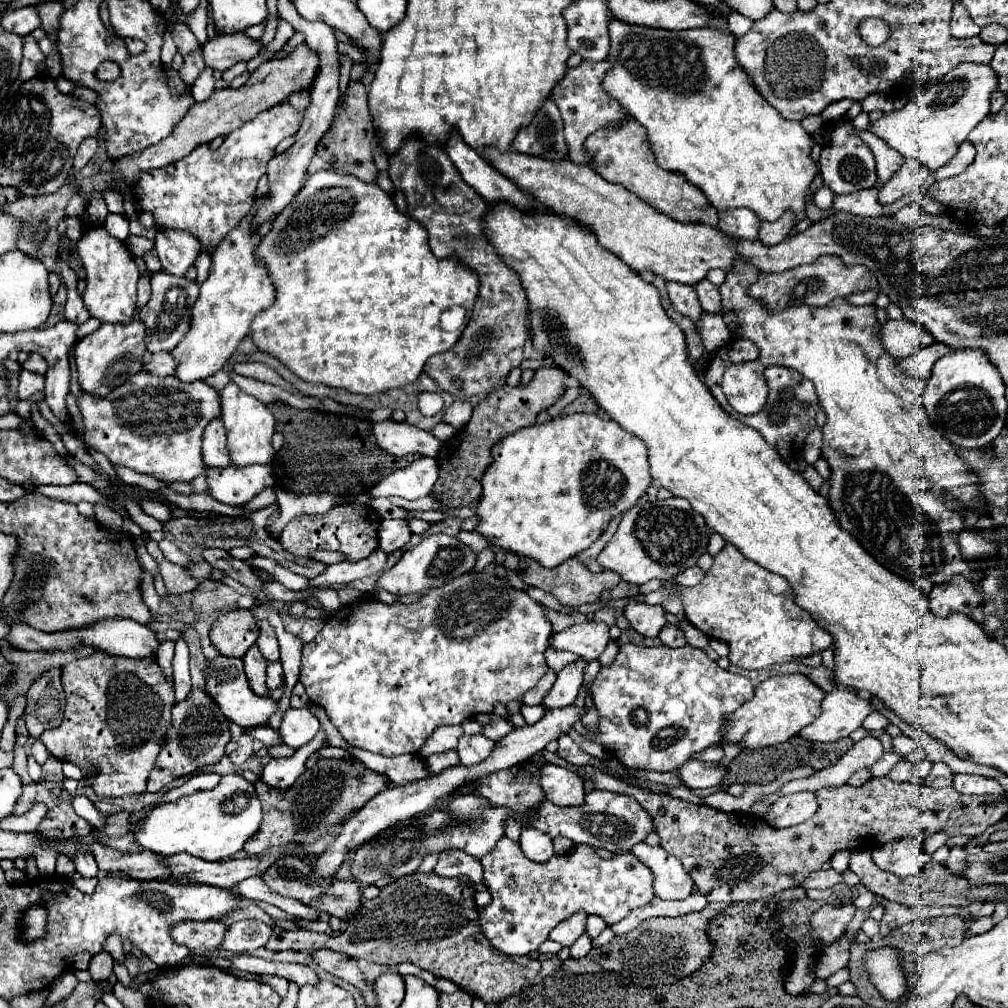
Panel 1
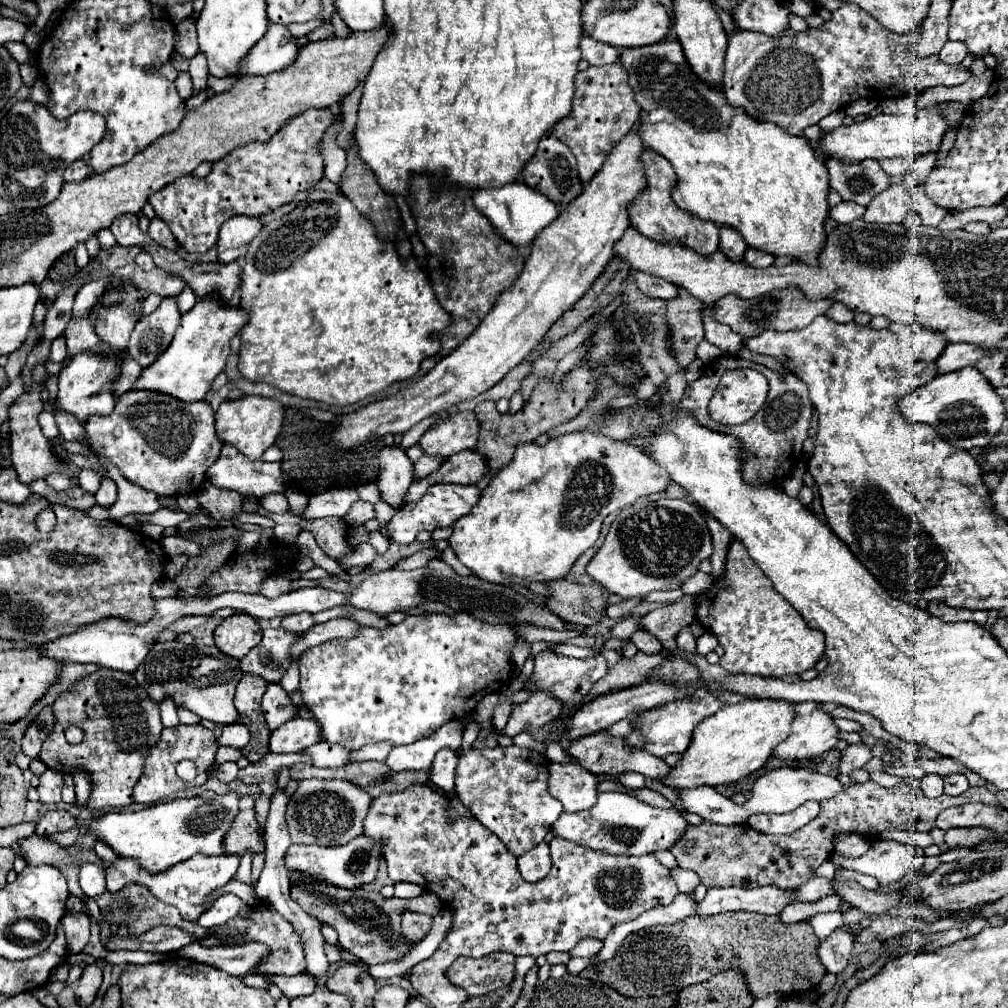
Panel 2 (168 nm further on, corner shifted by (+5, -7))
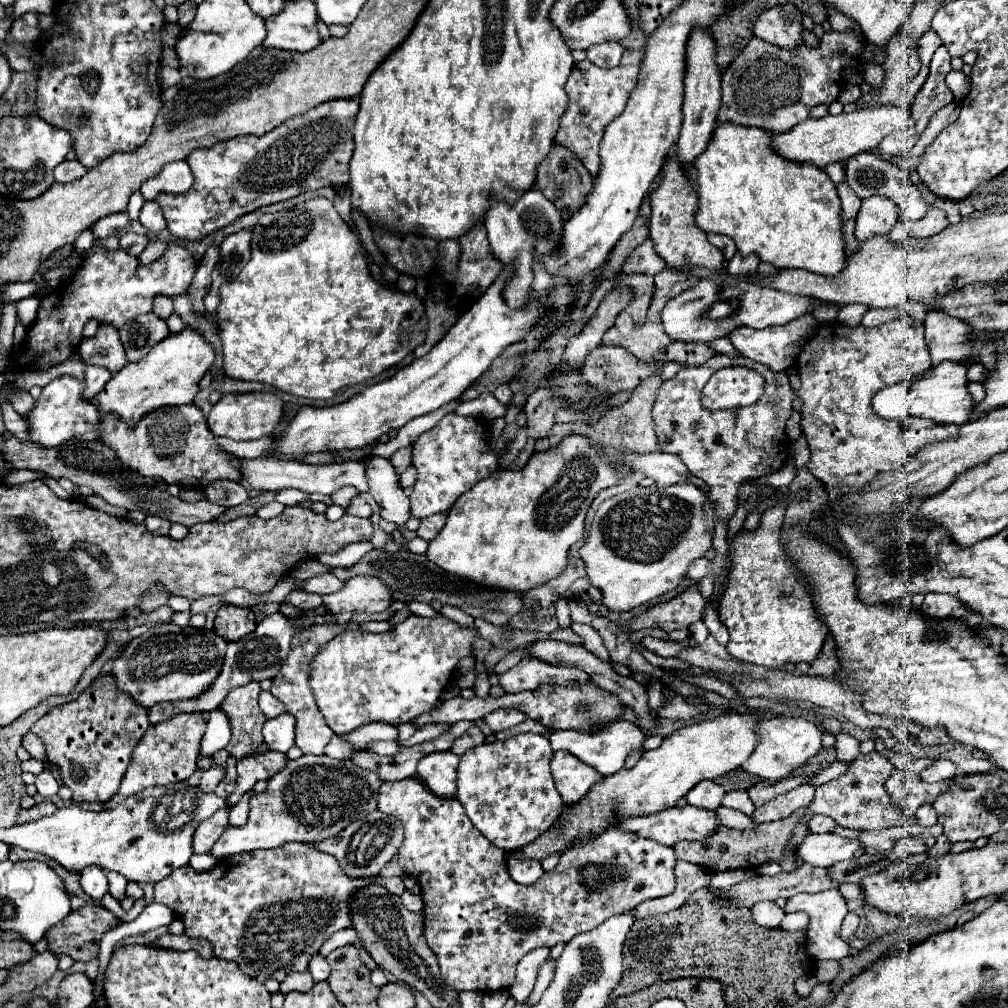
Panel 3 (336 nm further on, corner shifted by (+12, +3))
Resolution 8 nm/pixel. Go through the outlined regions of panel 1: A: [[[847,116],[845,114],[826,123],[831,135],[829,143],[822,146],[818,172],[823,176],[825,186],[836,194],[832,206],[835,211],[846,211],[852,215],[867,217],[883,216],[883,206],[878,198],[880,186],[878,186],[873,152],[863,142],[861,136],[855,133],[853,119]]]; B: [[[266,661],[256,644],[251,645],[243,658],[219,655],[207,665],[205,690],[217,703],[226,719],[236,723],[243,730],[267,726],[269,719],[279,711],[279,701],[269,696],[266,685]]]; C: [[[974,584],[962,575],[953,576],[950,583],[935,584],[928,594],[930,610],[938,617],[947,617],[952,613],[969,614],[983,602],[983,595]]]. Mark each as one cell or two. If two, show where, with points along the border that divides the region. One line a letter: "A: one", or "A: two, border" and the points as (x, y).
A: two, border (877, 186), (860, 188), (852, 193), (836, 194)
B: two, border (242, 658), (248, 686), (257, 694), (268, 694)
C: one

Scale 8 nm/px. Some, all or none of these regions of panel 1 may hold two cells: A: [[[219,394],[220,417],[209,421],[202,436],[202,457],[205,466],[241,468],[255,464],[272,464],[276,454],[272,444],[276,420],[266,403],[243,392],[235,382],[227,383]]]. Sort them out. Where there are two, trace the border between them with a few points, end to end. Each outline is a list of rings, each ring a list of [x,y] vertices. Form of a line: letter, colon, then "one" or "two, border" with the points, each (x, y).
A: two, border (220, 417), (225, 431), (225, 443), (231, 465)

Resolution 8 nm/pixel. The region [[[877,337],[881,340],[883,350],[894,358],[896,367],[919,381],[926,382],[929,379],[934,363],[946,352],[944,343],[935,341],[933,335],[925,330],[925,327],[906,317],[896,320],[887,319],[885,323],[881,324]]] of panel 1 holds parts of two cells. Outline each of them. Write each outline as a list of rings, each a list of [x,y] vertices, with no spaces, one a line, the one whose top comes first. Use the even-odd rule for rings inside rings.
[[[887,319],[881,324],[877,337],[883,350],[893,358],[909,357],[935,341],[933,335],[911,319]]]
[[[934,341],[931,345],[917,351],[917,354],[894,358],[894,363],[896,363],[897,368],[900,368],[900,371],[919,381],[926,382],[931,376],[934,363],[944,356],[945,352],[944,343]]]

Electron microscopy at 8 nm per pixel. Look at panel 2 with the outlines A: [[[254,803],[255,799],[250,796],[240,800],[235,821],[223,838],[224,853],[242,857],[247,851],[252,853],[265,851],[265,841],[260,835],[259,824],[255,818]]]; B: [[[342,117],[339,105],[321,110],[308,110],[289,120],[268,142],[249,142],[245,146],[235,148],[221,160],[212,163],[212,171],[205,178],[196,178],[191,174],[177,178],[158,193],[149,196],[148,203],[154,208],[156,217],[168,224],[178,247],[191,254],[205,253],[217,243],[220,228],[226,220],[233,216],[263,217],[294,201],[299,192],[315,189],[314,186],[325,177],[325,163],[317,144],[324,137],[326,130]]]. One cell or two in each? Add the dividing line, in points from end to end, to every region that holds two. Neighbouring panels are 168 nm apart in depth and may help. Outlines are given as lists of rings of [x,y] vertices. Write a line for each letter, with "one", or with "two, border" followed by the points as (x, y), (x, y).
A: one
B: one

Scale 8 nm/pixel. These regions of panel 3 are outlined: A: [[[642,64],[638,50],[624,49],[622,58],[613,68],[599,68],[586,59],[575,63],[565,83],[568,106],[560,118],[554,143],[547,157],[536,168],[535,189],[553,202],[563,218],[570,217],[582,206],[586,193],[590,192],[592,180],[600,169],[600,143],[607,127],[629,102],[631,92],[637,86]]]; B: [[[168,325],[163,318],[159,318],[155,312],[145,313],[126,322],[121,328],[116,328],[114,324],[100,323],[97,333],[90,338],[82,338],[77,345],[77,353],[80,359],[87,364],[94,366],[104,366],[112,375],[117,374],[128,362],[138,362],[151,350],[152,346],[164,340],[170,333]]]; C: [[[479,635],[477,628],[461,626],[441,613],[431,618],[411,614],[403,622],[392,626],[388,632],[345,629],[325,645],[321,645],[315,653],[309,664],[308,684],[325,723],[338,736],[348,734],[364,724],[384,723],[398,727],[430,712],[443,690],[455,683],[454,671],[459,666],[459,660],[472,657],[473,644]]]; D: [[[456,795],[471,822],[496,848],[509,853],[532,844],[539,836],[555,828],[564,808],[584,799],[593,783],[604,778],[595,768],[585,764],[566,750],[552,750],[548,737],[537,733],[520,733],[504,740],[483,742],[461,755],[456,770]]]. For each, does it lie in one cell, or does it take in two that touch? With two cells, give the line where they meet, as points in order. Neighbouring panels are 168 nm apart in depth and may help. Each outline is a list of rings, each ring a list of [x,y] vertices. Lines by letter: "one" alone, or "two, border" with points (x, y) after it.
A: two, border (554, 143), (561, 143), (567, 147), (592, 177)
B: two, border (119, 329), (118, 336), (128, 361)
C: one
D: two, border (554, 751), (549, 760), (549, 769), (558, 794), (567, 805)

